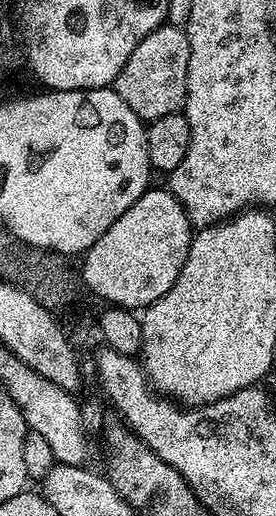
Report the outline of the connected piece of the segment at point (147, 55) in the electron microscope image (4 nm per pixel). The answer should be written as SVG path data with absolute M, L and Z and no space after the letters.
M182 25L159 26L137 48L133 56L125 60L125 68L115 77L113 89L133 108L133 112L144 123L150 124L161 116L180 113L187 99L187 77L189 76L189 40Z

